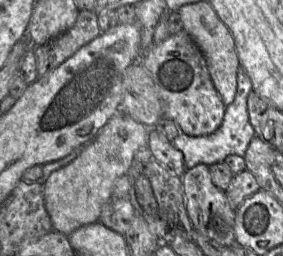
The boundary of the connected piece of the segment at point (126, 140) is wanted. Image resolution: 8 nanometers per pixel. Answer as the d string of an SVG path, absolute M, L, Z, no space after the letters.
M120 111L72 163L49 176L43 184L44 201L53 230L69 236L81 226L99 221L104 205L112 197L115 182L127 174L136 153L147 147L148 133L148 127Z

